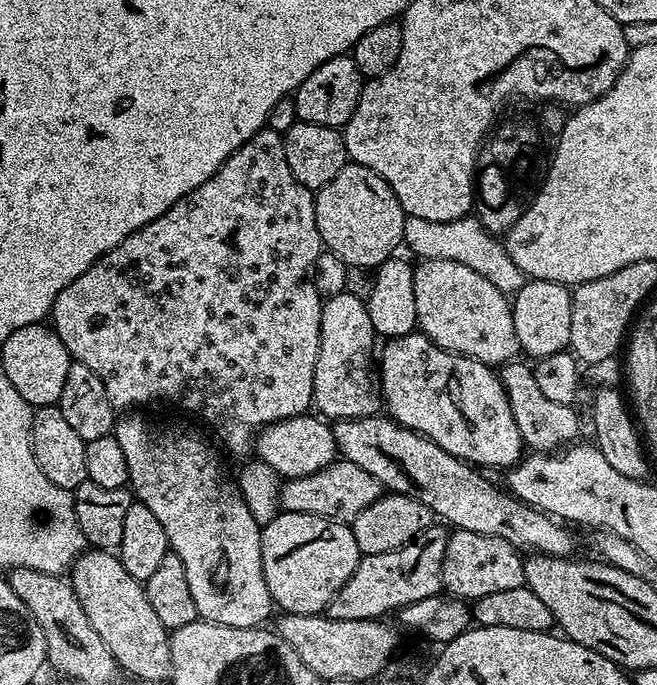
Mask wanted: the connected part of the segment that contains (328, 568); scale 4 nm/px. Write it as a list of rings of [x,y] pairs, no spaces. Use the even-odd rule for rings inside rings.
[[[279,511],[275,518],[260,530],[260,549],[262,550],[262,574],[266,578],[266,586],[272,595],[272,603],[281,613],[315,616],[323,613],[338,590],[354,574],[361,554],[358,542],[354,542],[351,527],[340,524],[325,516],[302,514],[301,512]]]

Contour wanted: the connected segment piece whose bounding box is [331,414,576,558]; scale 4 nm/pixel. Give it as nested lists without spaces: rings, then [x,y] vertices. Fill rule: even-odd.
[[[377,414],[357,420],[338,420],[331,427],[343,459],[354,462],[354,466],[362,466],[366,474],[374,474],[381,489],[422,502],[431,510],[433,517],[440,519],[441,516],[445,525],[502,538],[518,550],[529,548],[527,551],[532,554],[568,558],[575,553],[572,551],[576,548],[576,540],[559,519],[531,508],[501,485],[500,489],[498,485],[491,484],[486,477],[479,476],[476,473],[479,471],[468,461],[446,454],[442,446],[422,433],[402,426],[391,416]]]

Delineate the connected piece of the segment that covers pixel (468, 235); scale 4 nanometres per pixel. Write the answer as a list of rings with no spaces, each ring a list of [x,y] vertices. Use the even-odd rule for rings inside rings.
[[[407,217],[404,221],[403,247],[409,248],[420,260],[449,260],[462,262],[462,266],[470,266],[470,270],[478,270],[498,290],[505,294],[515,294],[525,282],[525,274],[514,266],[514,258],[510,258],[507,248],[497,237],[493,236],[475,218],[465,218],[454,222],[430,222],[426,218]]]

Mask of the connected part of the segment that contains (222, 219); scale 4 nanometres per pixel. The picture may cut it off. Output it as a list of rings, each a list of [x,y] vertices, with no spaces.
[[[263,127],[244,143],[238,150],[234,150],[234,154],[230,154],[230,158],[226,158],[226,162],[222,162],[222,166],[213,176],[206,182],[202,182],[202,186],[198,186],[190,194],[186,194],[182,198],[178,198],[178,202],[174,202],[174,206],[170,206],[161,216],[154,218],[154,222],[150,222],[146,226],[142,226],[134,234],[130,234],[118,246],[114,246],[114,250],[110,250],[106,254],[102,254],[102,258],[98,258],[90,266],[90,270],[86,270],[86,274],[82,274],[78,278],[74,278],[74,282],[70,282],[70,286],[66,286],[62,290],[62,294],[58,294],[58,298],[54,298],[54,306],[50,313],[51,327],[55,328],[58,338],[62,338],[62,346],[66,346],[69,356],[75,363],[87,366],[89,370],[94,370],[94,374],[98,374],[98,378],[102,378],[102,386],[106,386],[106,394],[110,398],[113,409],[116,410],[140,410],[143,404],[156,404],[161,400],[164,404],[173,404],[176,408],[181,408],[184,412],[189,412],[192,416],[197,416],[200,420],[205,420],[212,427],[212,432],[229,448],[232,452],[244,452],[253,447],[256,433],[268,424],[273,424],[279,420],[285,420],[291,416],[303,416],[313,407],[312,387],[314,386],[314,368],[318,362],[319,352],[319,324],[322,317],[322,294],[316,288],[315,279],[312,275],[317,260],[322,255],[322,245],[320,243],[320,235],[318,234],[318,222],[316,221],[316,201],[314,199],[313,189],[302,186],[302,182],[298,182],[294,178],[294,173],[290,171],[290,166],[286,162],[286,150],[284,149],[284,138],[281,133]]]

